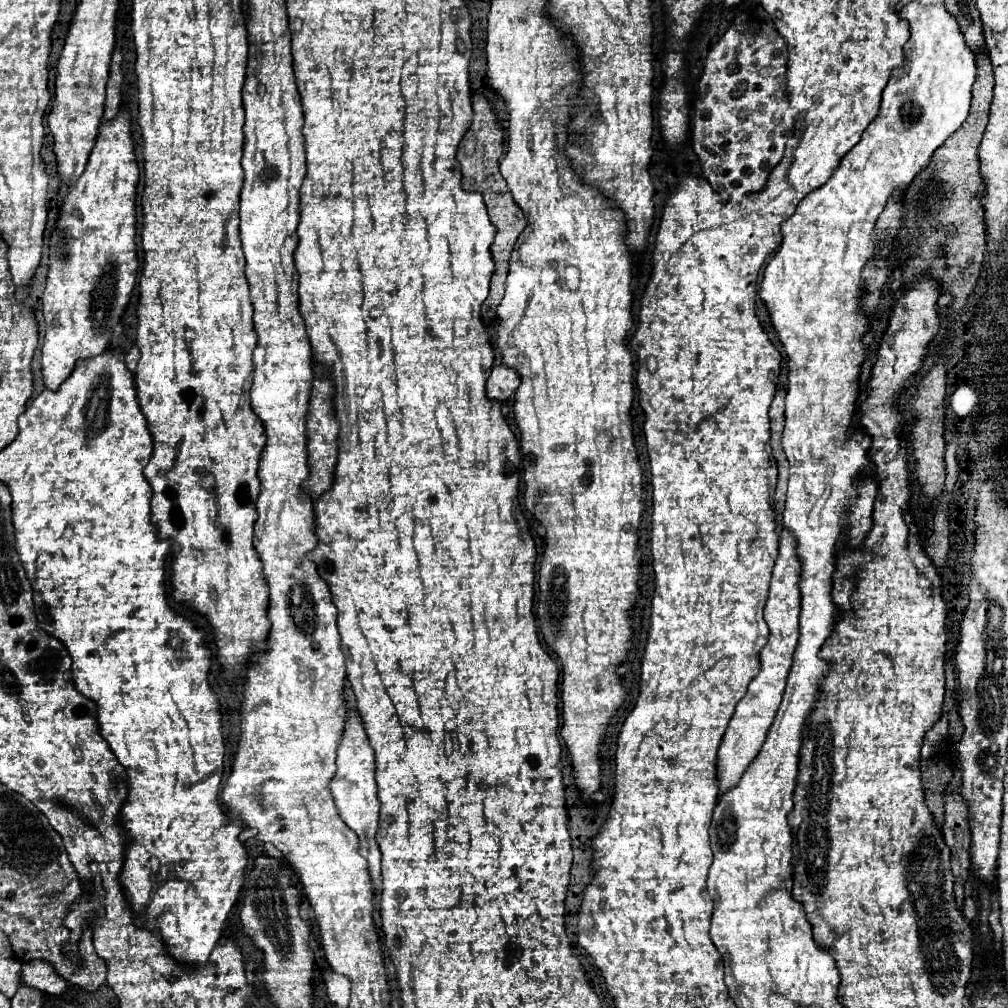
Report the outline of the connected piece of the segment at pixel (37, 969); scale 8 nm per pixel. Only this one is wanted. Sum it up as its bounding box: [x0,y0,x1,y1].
[21,960,67,994]

